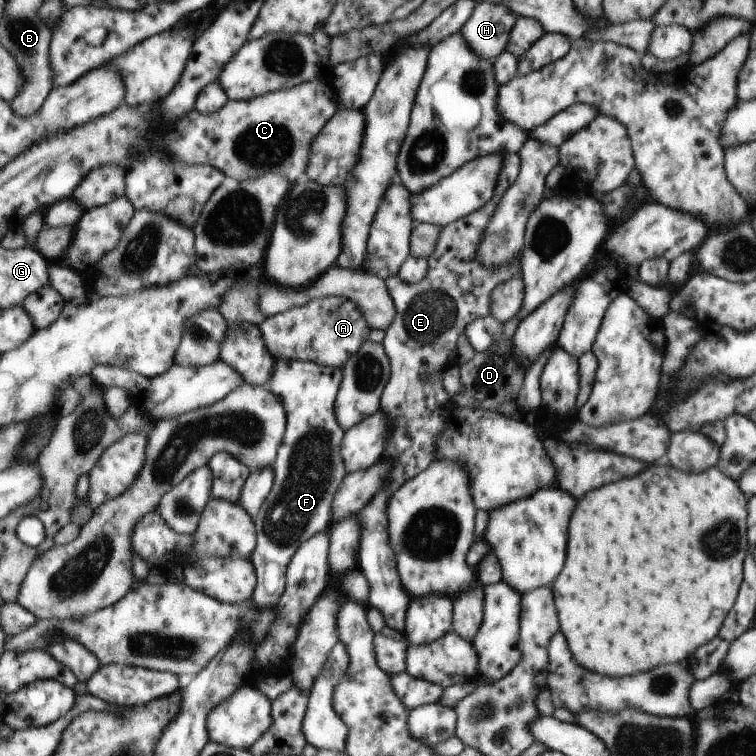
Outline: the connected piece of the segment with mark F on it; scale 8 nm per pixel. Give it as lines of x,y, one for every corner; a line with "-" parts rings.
275,360
271,378
265,384
283,404
285,414
287,414
287,424
284,426
283,443
279,446
279,451
271,466
275,473
272,490
263,507
254,517
256,546
251,559
256,571
256,588
252,599
259,608
274,608
274,604
279,601
287,584
287,568
293,554
308,538
321,531
327,531
331,523
331,502
346,475
340,454
344,434
335,420
333,410
339,380
343,380
343,370
339,367
325,368
313,361

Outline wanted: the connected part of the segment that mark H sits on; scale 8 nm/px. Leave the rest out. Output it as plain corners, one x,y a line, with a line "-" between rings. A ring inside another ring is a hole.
476,2
459,34
477,56
491,61
505,51
515,22
516,16
502,4

